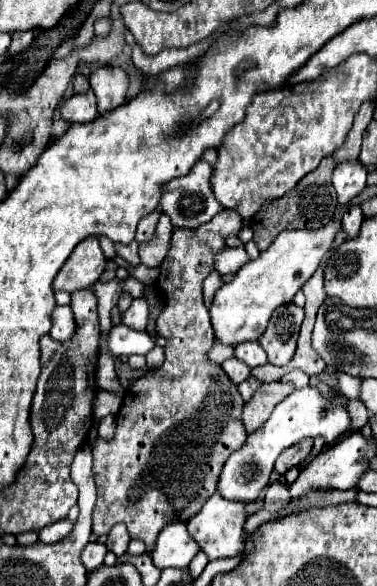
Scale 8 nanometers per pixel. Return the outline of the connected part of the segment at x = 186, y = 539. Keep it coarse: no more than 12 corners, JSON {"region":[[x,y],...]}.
{"region":[[183,522],[159,532],[151,558],[159,570],[185,568],[199,546]]}

